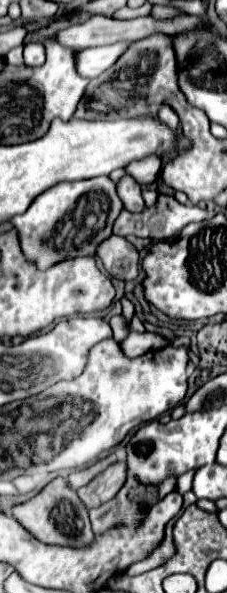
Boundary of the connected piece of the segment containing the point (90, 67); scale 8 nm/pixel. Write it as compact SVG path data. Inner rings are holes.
M117 42L111 46L99 46L99 48L85 48L77 52L77 70L85 78L97 78L105 70L109 70L125 52L127 42Z

